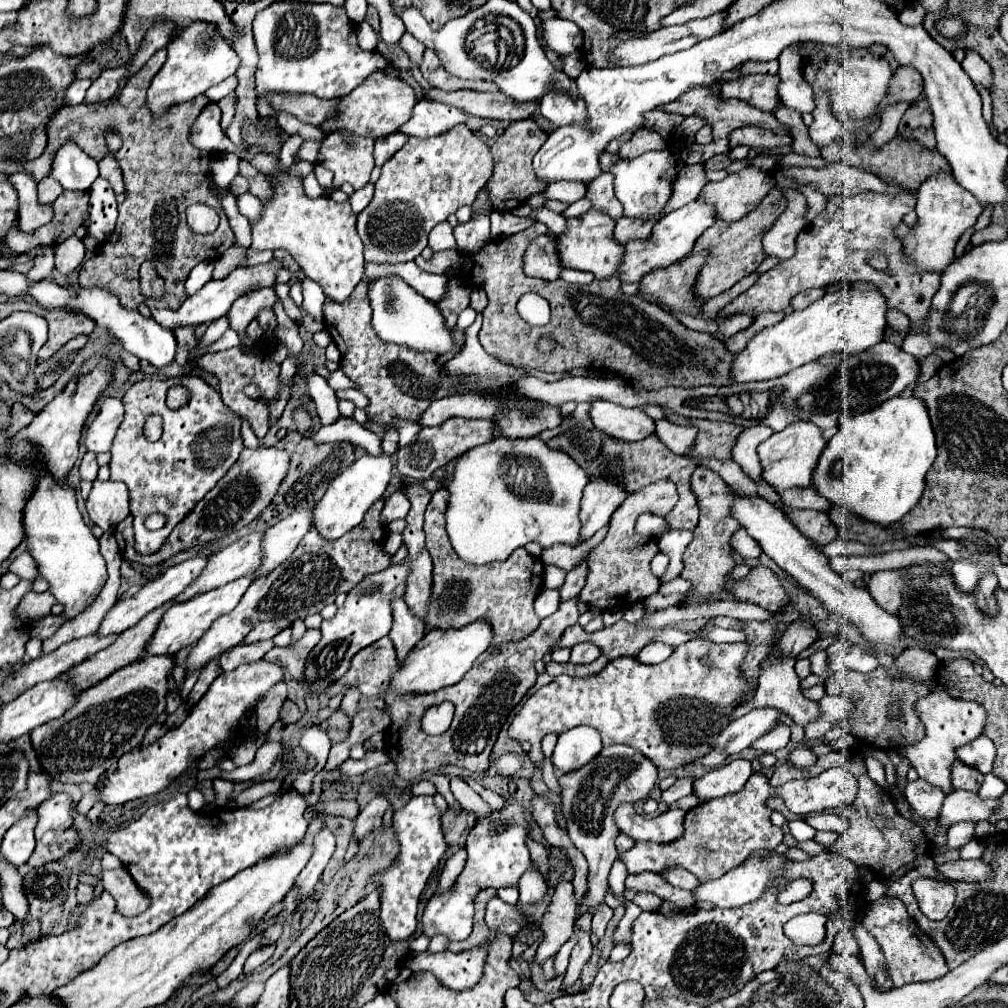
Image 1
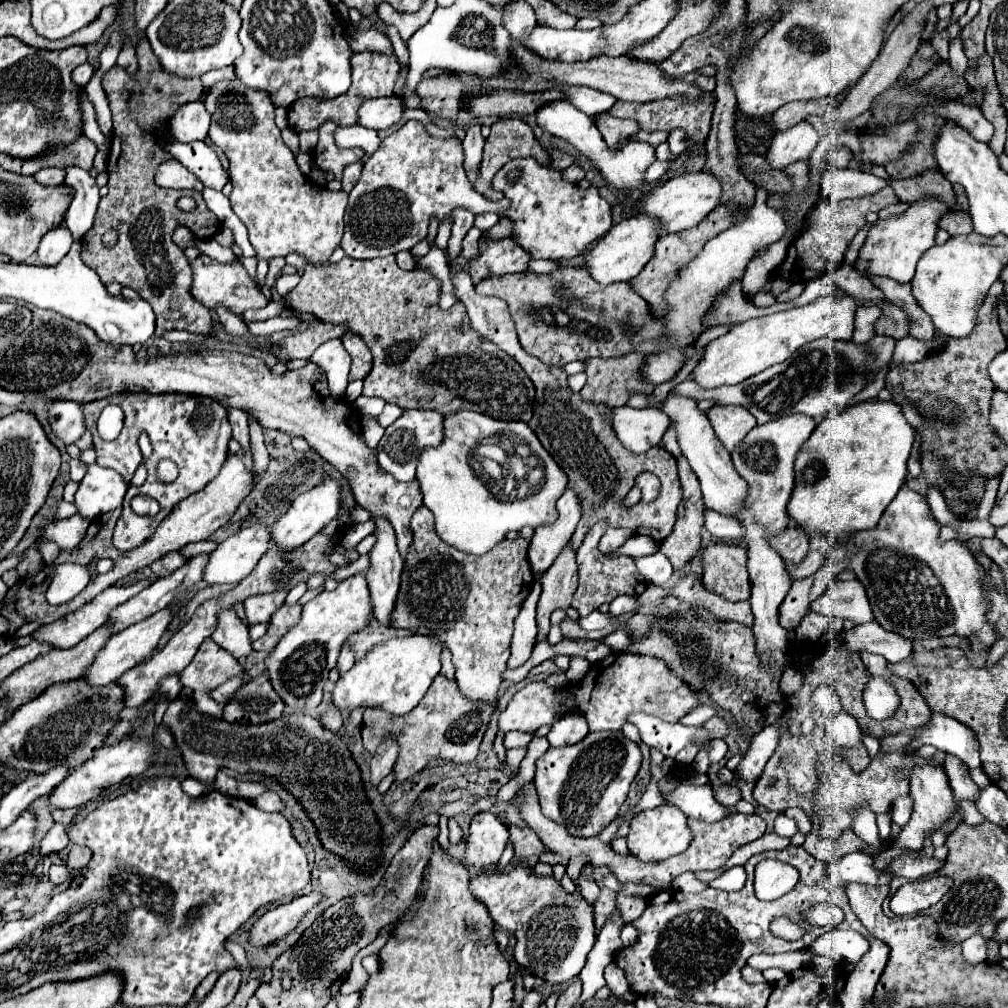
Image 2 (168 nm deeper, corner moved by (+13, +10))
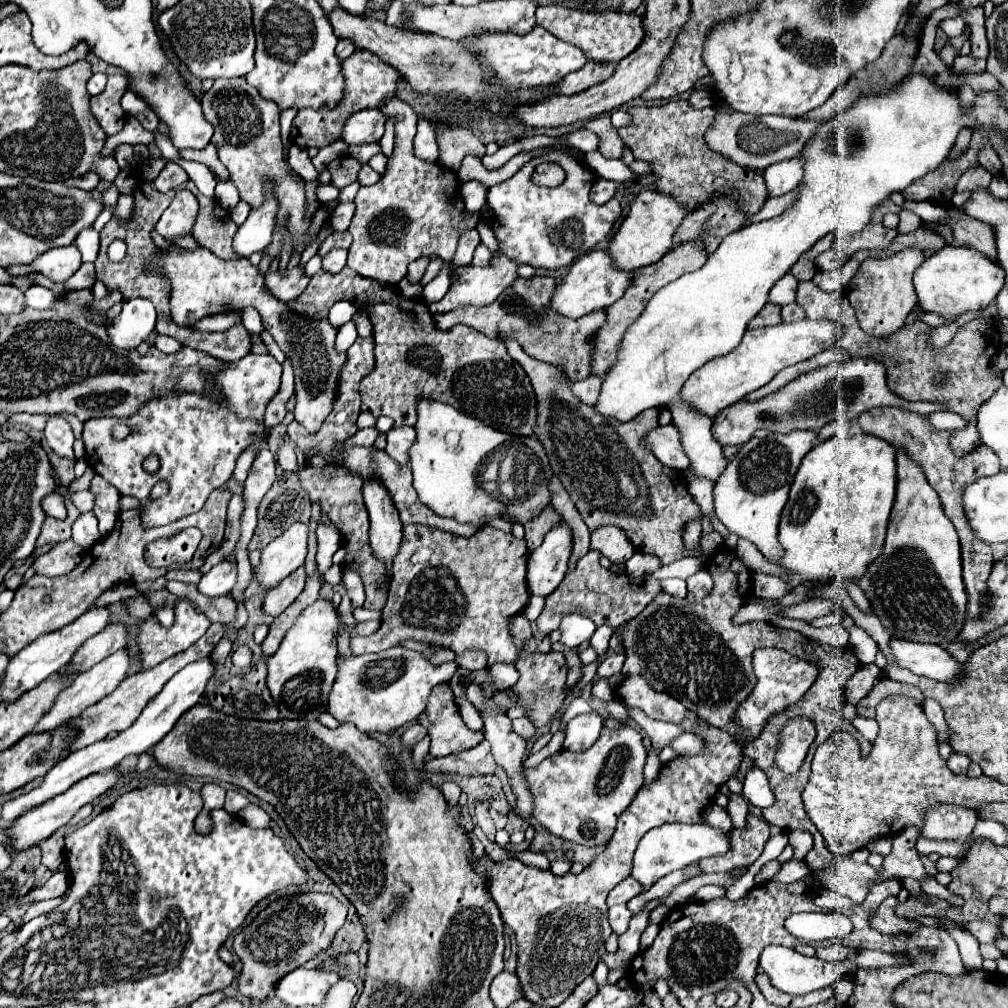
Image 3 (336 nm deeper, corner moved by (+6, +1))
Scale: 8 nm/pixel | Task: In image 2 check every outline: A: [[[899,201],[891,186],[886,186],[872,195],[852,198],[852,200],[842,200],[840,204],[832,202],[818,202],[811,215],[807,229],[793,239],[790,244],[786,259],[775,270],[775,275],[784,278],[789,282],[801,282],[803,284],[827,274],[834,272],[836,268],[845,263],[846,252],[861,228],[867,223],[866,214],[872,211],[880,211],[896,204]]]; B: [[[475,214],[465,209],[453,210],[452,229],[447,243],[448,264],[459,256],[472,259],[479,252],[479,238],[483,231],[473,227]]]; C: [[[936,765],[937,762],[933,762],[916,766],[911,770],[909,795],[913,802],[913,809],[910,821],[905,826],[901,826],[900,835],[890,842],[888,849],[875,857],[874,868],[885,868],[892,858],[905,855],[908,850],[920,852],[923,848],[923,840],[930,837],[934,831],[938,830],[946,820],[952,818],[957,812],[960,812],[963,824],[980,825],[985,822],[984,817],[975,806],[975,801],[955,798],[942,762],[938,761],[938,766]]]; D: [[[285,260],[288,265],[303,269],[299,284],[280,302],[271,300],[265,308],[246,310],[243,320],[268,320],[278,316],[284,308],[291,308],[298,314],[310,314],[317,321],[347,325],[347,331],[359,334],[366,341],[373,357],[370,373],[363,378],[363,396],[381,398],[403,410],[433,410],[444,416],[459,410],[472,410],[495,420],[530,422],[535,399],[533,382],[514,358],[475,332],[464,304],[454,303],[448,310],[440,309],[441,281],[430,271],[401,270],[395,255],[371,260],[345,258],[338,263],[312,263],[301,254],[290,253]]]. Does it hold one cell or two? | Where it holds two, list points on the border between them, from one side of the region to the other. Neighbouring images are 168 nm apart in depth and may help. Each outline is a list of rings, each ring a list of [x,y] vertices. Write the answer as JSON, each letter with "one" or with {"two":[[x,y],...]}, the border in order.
{"A":"one","B":{"two":[[472,226],[465,233],[461,242],[461,255]]},"C":"one","D":"one"}

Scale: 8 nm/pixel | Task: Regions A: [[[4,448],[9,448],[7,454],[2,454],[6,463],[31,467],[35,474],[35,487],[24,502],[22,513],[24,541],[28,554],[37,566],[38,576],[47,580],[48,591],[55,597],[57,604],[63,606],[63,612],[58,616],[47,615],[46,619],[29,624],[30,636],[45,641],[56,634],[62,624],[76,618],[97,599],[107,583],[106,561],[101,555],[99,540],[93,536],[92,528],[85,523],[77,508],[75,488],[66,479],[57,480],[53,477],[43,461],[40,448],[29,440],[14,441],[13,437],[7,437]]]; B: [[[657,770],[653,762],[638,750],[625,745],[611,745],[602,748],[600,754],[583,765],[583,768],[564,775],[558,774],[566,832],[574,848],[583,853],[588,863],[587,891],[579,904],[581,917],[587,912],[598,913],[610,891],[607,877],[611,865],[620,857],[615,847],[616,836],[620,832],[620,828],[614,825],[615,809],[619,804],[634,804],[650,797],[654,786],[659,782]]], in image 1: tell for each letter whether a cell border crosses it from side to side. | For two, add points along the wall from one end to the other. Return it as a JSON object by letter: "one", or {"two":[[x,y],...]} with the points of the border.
{"A":"one","B":"one"}

